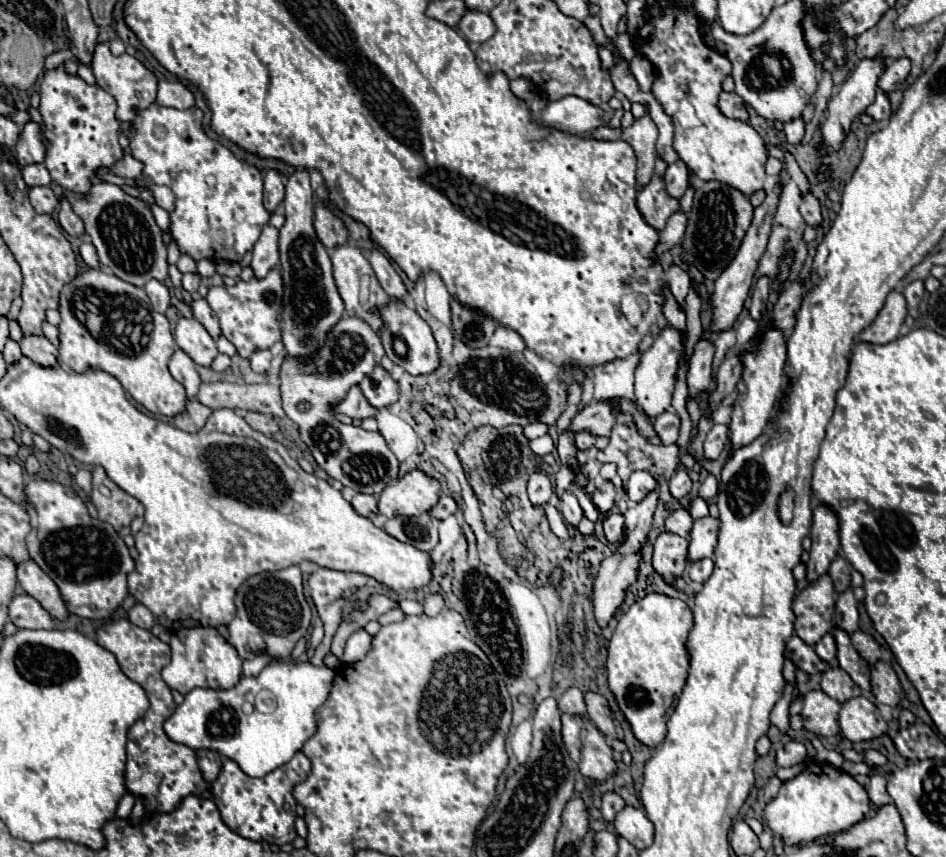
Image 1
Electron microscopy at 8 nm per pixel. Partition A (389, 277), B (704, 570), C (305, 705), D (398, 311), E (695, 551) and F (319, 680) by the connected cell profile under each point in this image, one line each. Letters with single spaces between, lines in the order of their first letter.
A
B
C F
D
E

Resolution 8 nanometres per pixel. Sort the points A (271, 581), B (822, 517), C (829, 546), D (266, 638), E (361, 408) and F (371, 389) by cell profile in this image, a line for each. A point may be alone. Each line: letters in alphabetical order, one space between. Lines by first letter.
A D
B C
E
F

